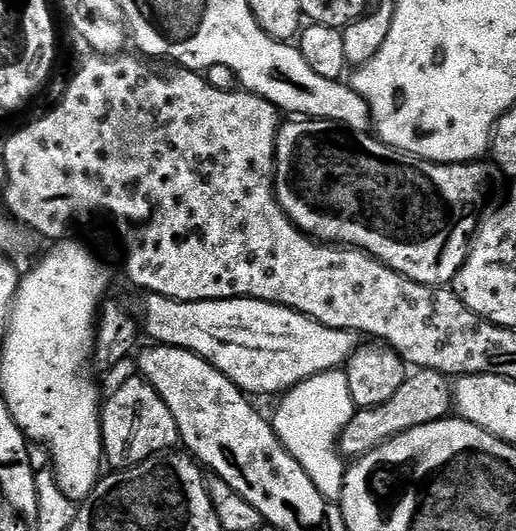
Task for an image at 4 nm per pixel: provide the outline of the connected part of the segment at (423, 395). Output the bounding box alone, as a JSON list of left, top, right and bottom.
[338,369,454,460]

